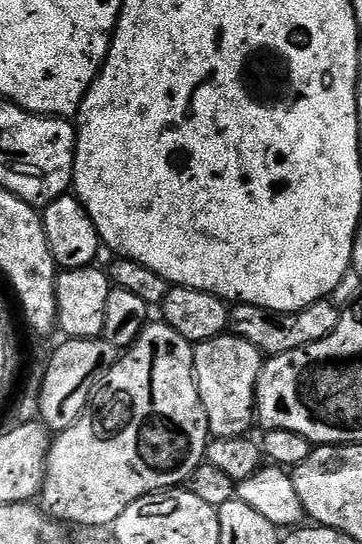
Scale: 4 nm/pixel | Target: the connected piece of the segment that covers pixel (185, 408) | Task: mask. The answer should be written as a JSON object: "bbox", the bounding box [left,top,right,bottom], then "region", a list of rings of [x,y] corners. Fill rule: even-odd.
{"bbox":[40,322,212,528],"region":[[[165,322],[154,323],[147,323],[146,328],[140,334],[140,338],[136,338],[133,346],[125,349],[119,355],[117,362],[108,369],[100,383],[90,394],[88,410],[83,412],[72,427],[57,433],[57,436],[53,439],[50,453],[47,456],[46,478],[40,493],[40,504],[55,521],[63,522],[62,520],[67,520],[68,523],[83,528],[113,525],[114,520],[120,518],[120,514],[124,514],[124,510],[128,510],[128,506],[132,506],[132,502],[136,502],[142,496],[150,496],[154,492],[165,492],[171,488],[185,485],[197,468],[204,463],[206,446],[210,443],[212,437],[208,426],[208,414],[200,402],[198,375],[194,372],[194,345],[189,340],[185,340],[180,334],[176,334],[176,330],[172,330],[172,326],[168,326]]]}

